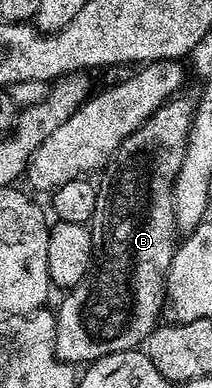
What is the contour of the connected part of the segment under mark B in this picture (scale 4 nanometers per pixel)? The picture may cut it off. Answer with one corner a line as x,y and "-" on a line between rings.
176,95
170,101
166,101
154,115
149,119
145,119
145,123
141,127
137,127
137,131
133,131
133,135
129,135
115,148
111,155
111,160
107,162
105,168
102,170
103,178
98,178
97,188
99,194
97,195
97,207
93,211
89,222
91,231
91,248
97,254
94,258
93,264
86,277
79,282
78,285
73,286
72,289
66,290
63,302
60,303
59,309
55,313
55,354
66,365
74,365
76,367
82,366
84,363
90,363
101,359
110,353
117,351
129,351
130,349
139,349
140,346
146,342
147,336
155,330
156,325
161,321
161,310
165,300
165,274
177,248
177,230
175,227
175,200
173,199
173,187
177,175
181,171
181,163
185,159
185,147
189,139
189,131
193,123
193,115
195,114
196,102
191,101
184,95

